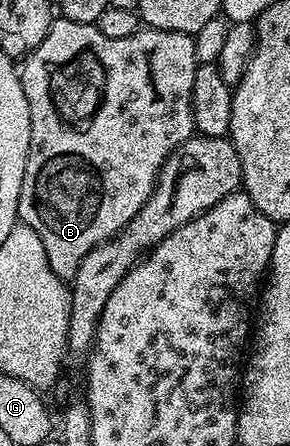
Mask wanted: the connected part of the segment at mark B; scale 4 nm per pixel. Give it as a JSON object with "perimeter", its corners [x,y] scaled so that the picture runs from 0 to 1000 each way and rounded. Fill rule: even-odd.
{"perimeter":[[[217,36],[183,47],[159,90],[131,99],[117,119],[79,132],[62,164],[69,186],[90,206],[90,233],[103,233],[103,341],[90,359],[90,386],[76,395],[76,422],[62,439],[55,478],[79,504],[117,511],[131,531],[159,556],[159,574],[172,583],[183,610],[224,628],[241,628],[269,610],[269,592],[338,547],[372,540],[403,525],[424,507],[503,457],[538,419],[538,397],[552,392],[552,377],[607,334],[641,312],[666,307],[662,280],[662,200],[683,132],[676,126],[676,87],[659,76],[600,72],[597,67],[531,67],[486,63],[462,72],[462,81],[431,81],[424,90],[393,90],[379,81],[352,81],[324,54],[269,54],[255,45]]]}

